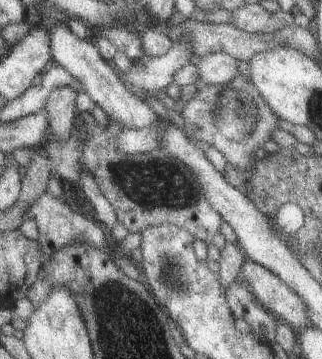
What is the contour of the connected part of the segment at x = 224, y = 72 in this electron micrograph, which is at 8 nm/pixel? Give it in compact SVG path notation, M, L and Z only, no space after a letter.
M207 53L207 55L199 57L195 71L207 87L229 85L229 81L233 81L239 75L235 59L225 53Z

